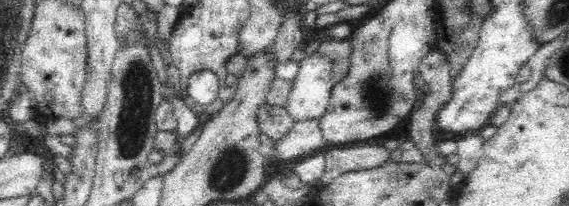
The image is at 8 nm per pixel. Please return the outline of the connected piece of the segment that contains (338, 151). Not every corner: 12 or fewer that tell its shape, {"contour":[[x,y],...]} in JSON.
{"contour":[[383,145],[328,146],[325,173],[329,185],[347,171],[379,167],[390,159]]}

